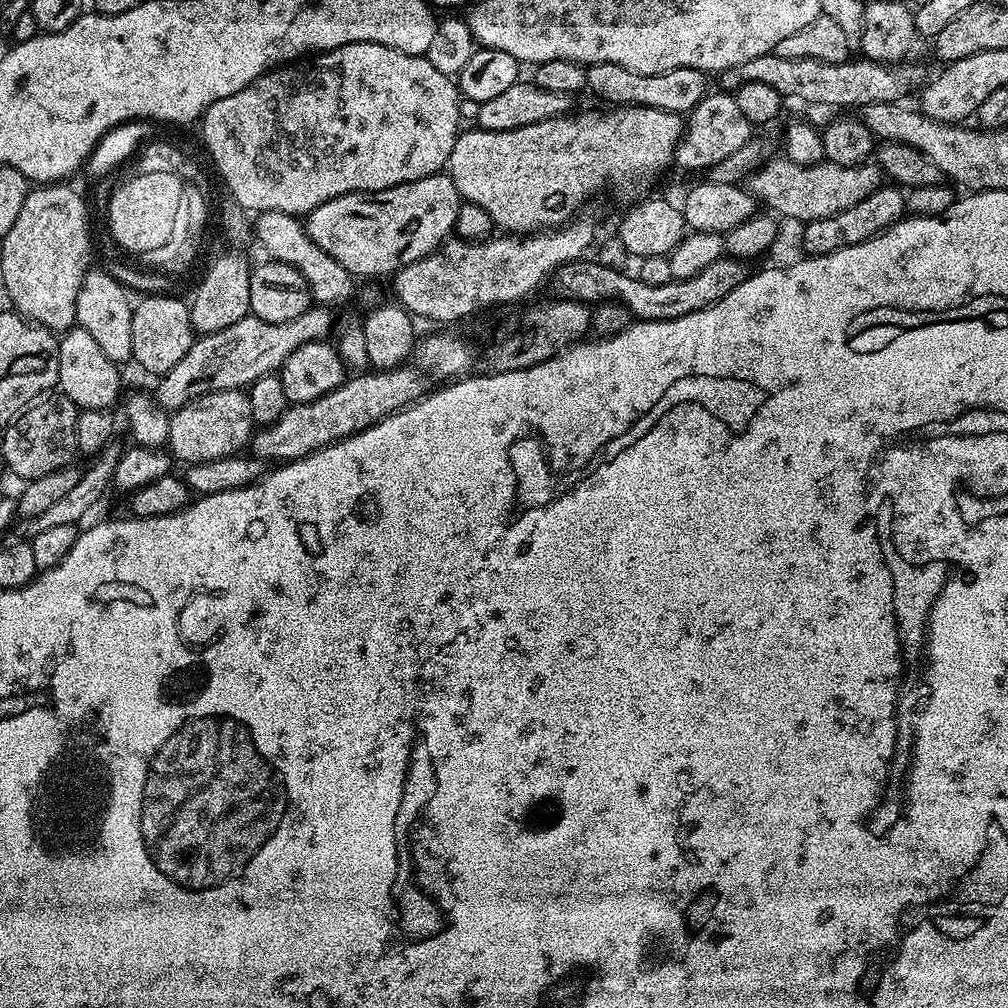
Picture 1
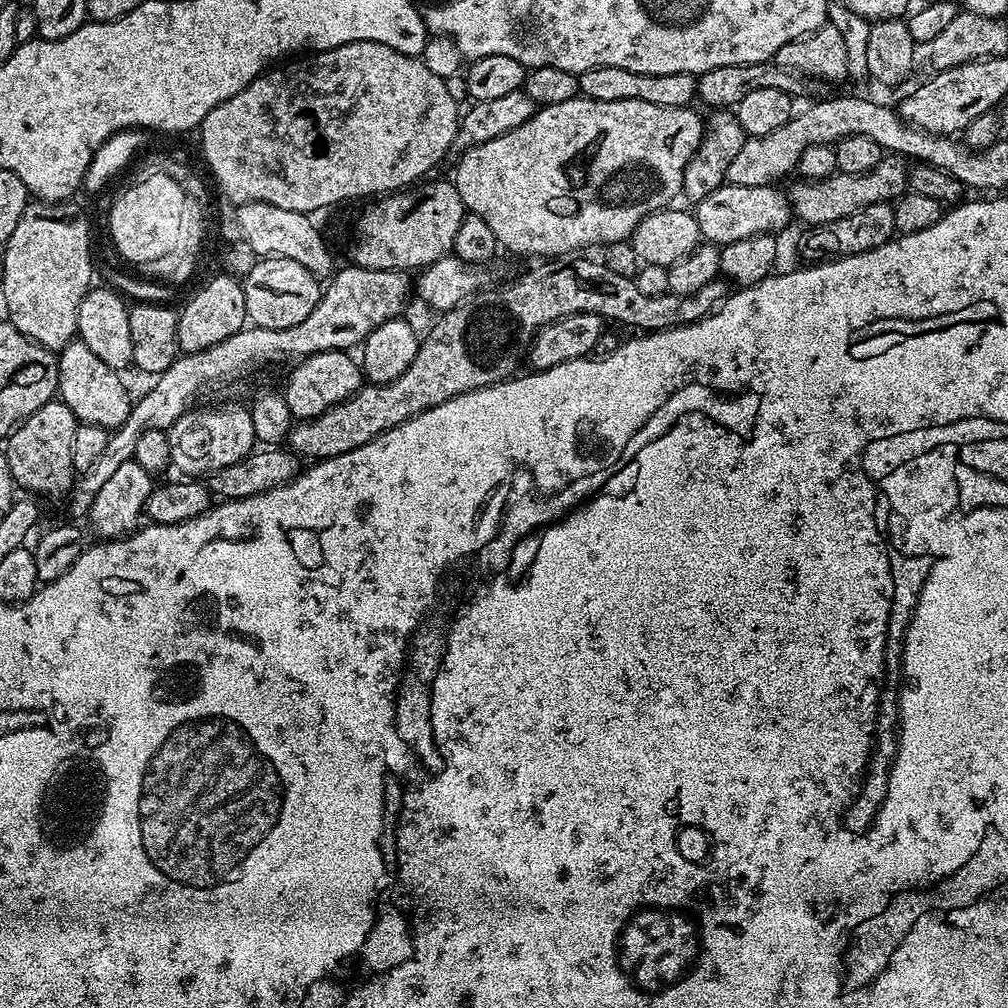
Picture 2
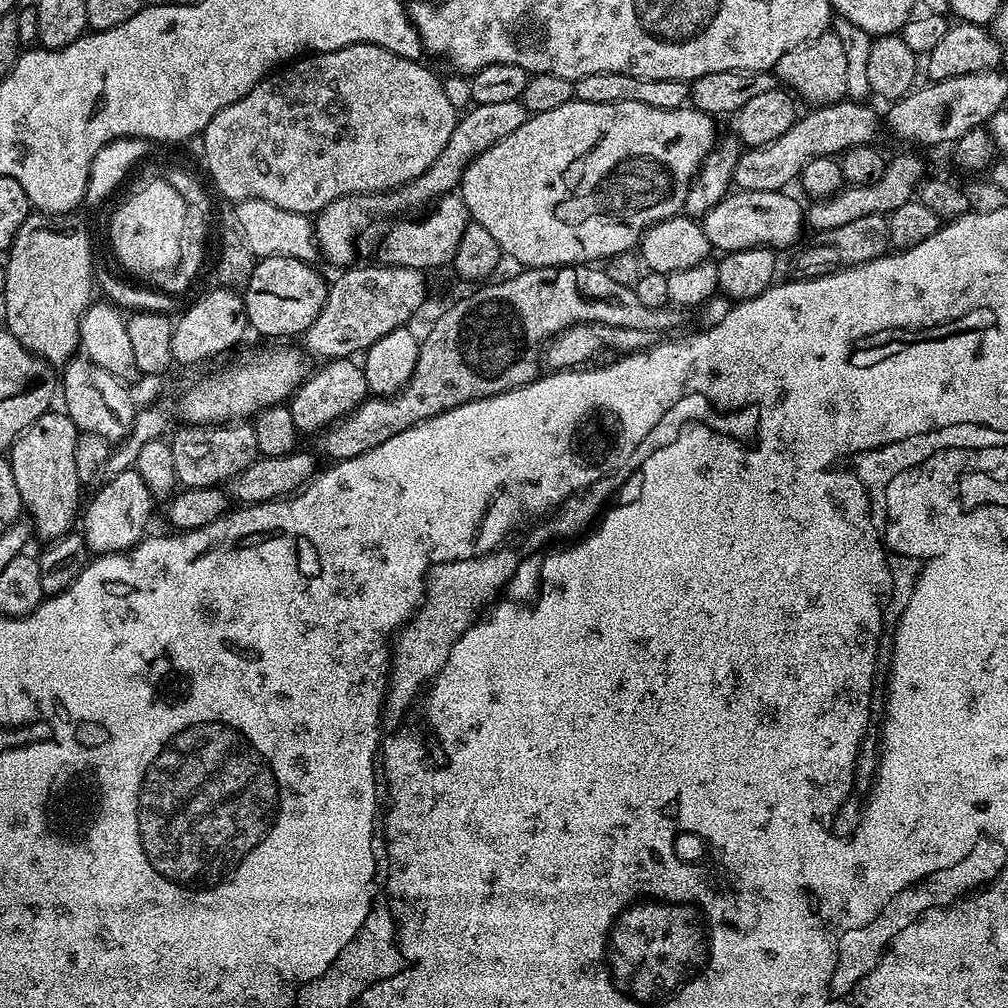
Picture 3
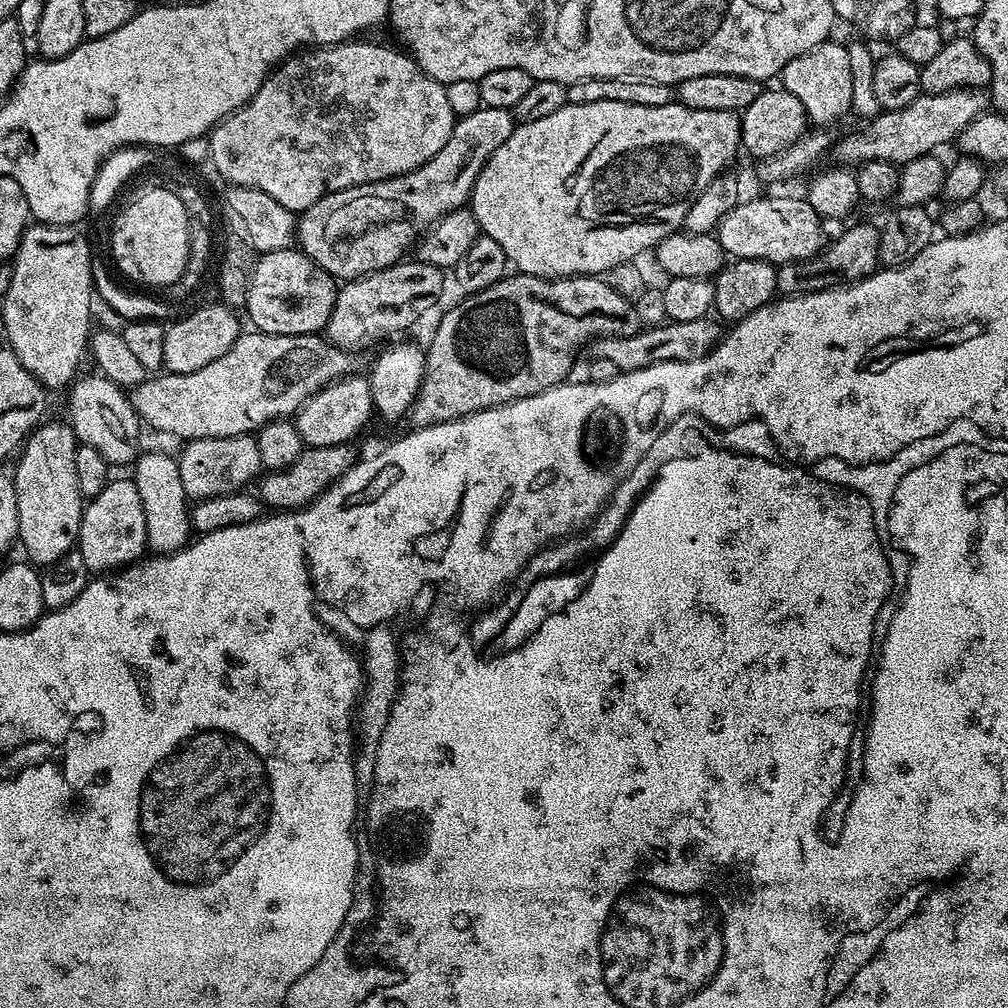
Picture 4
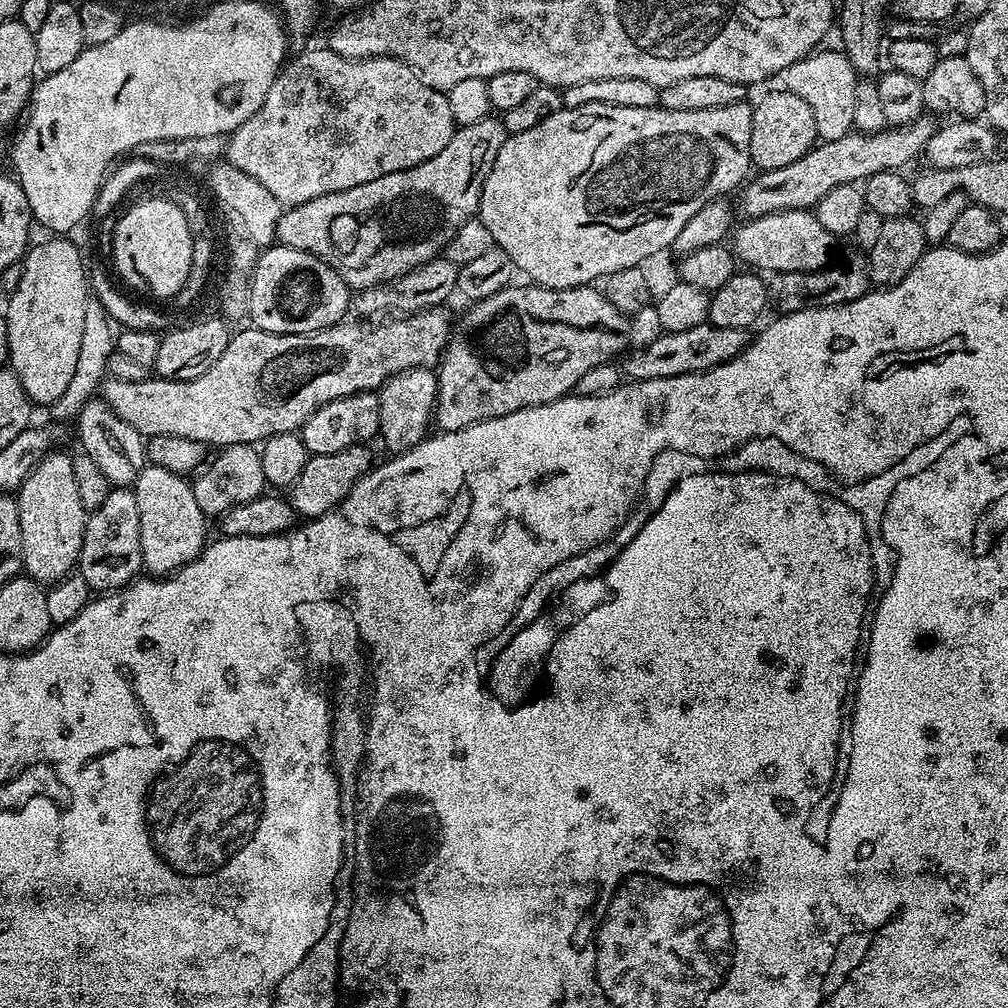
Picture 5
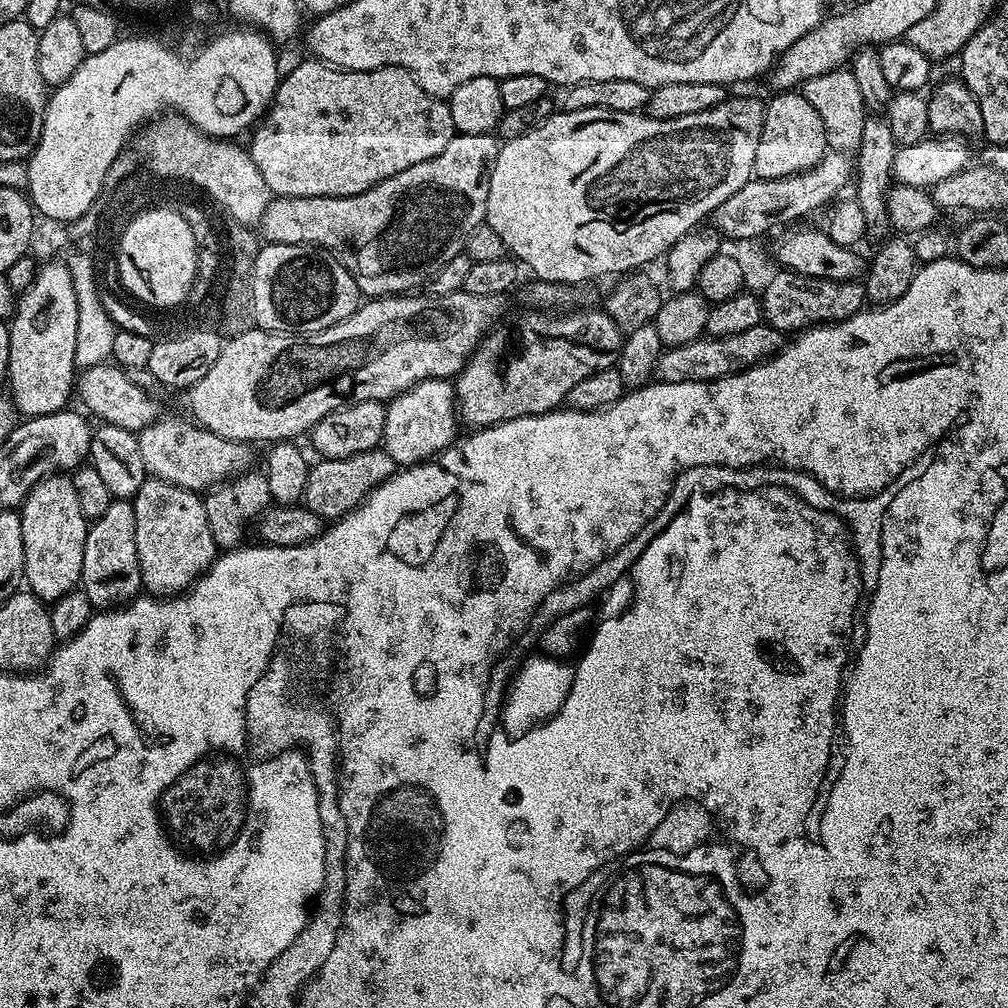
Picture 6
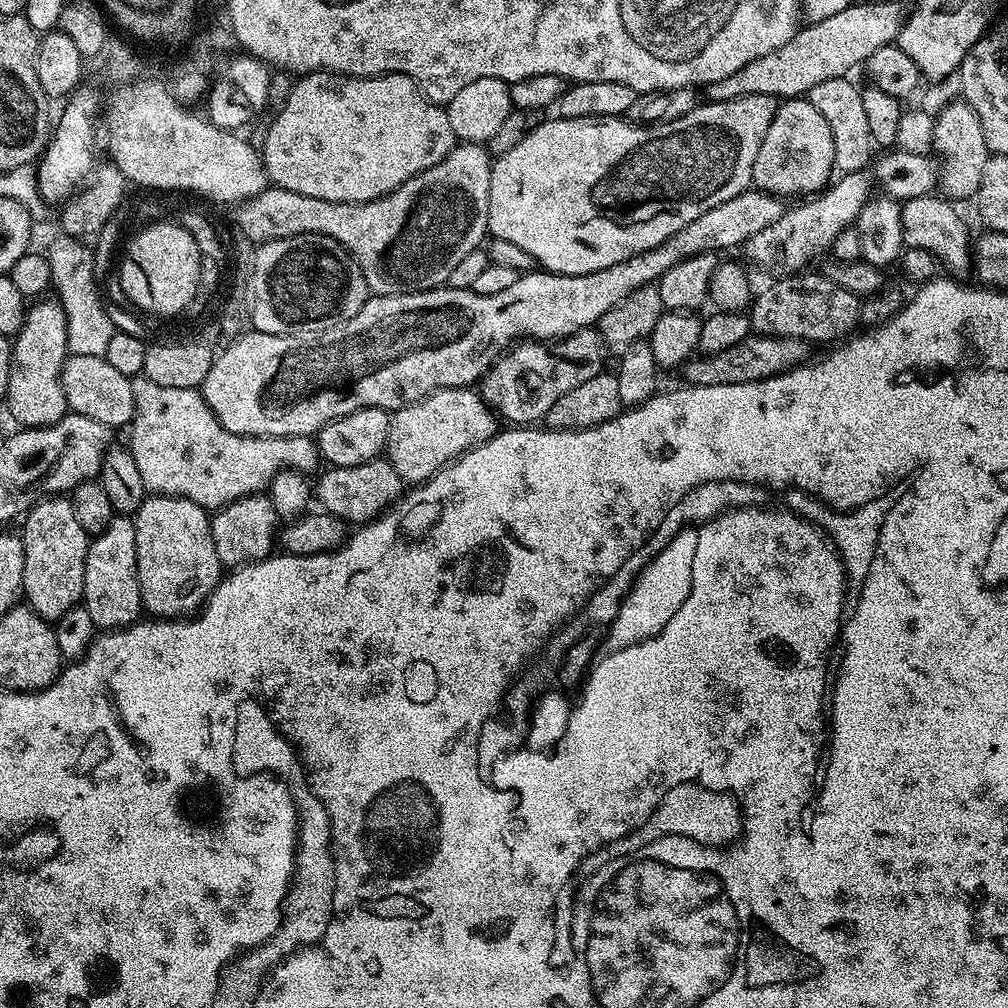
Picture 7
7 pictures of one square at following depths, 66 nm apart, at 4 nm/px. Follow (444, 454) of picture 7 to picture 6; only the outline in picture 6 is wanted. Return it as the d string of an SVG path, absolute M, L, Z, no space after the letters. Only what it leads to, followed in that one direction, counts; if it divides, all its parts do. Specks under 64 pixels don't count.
M451 379L423 380L410 390L398 394L386 404L386 426L382 446L397 466L423 464L456 443L458 433L456 389Z

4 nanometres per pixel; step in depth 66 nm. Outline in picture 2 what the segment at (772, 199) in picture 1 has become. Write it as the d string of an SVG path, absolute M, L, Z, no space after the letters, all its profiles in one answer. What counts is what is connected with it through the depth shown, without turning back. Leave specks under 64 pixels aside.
M888 154L882 162L878 162L878 166L874 166L874 170L869 172L846 174L837 171L835 176L828 176L824 180L799 182L800 184L793 186L792 196L790 195L792 211L797 217L801 216L808 226L838 222L866 206L899 200L905 192L909 191L909 171L910 164L905 157Z

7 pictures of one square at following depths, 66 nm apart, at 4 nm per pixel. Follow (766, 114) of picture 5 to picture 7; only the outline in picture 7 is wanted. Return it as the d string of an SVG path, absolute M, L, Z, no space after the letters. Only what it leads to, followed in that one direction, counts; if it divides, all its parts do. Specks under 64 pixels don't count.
M788 98L777 107L770 130L758 146L758 158L752 163L752 184L772 196L804 198L829 187L835 167L834 138L830 138L826 118L810 106L807 98Z

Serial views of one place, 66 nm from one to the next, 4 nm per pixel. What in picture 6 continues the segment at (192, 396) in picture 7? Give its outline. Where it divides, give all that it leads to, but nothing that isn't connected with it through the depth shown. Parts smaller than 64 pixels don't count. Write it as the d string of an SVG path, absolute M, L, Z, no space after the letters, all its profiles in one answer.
M161 418L138 433L142 462L149 477L189 488L191 492L203 493L253 467L252 452L248 449L251 447L245 441L227 440L201 428L191 419L183 419Z

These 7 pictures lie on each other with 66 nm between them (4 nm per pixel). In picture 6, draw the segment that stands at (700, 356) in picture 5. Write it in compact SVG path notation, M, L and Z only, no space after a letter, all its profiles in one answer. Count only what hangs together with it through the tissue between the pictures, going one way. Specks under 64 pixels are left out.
M767 322L750 326L750 330L742 330L742 334L730 336L709 336L707 334L694 342L686 342L682 346L664 348L656 360L655 379L661 384L674 382L706 382L738 374L742 370L761 364L770 356L776 355L785 341L785 333L779 332Z

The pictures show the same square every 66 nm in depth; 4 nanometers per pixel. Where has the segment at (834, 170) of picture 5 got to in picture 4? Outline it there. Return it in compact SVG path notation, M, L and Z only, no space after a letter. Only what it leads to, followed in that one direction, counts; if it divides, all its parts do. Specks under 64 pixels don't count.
M955 88L949 92L921 94L910 102L910 106L889 108L867 121L868 132L852 132L837 139L830 149L840 166L859 166L868 160L881 160L887 164L903 166L914 158L935 153L936 148L957 139L961 132L979 116L983 116L990 100L981 89Z

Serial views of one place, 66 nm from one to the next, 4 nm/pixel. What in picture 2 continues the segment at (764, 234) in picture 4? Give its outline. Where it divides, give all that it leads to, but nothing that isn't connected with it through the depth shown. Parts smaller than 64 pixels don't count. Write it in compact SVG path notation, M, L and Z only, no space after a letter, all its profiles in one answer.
M724 183L717 192L707 196L706 199L699 201L695 205L694 215L698 222L698 230L701 237L709 244L723 246L730 242L738 242L742 238L750 238L757 236L763 232L769 234L780 234L780 231L788 224L788 219L793 219L791 203L787 199L784 200L776 193L775 187L763 184L762 186L738 186L737 184Z

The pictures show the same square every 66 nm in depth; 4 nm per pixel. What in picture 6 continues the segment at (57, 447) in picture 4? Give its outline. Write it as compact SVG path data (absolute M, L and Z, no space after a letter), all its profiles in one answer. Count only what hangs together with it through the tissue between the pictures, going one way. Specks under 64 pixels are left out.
M57 474L38 481L18 511L22 522L24 580L27 591L34 593L39 600L45 602L54 602L68 592L77 591L82 574L82 550L86 546L86 534L90 522L82 514L82 506L78 506L78 494L74 490L71 479L67 475Z

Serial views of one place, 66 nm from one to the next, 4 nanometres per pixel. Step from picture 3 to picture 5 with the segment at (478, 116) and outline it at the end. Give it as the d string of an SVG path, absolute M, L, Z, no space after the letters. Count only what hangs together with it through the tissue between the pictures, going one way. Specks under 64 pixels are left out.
M492 119L457 127L434 158L426 158L410 170L382 174L374 182L285 207L276 227L276 240L322 258L352 290L384 284L437 259L452 235L479 213L482 186L498 150L508 141L503 119Z

